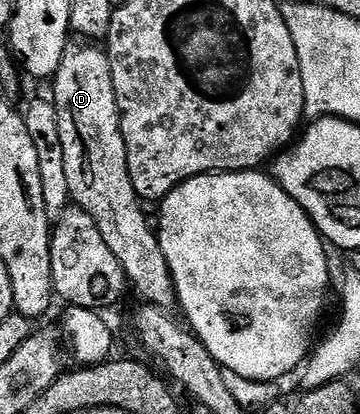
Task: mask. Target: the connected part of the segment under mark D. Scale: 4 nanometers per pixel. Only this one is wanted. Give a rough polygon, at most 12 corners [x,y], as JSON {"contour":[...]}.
{"contour":[[108,52],[51,81],[70,191],[132,288],[178,300],[133,184]]}

